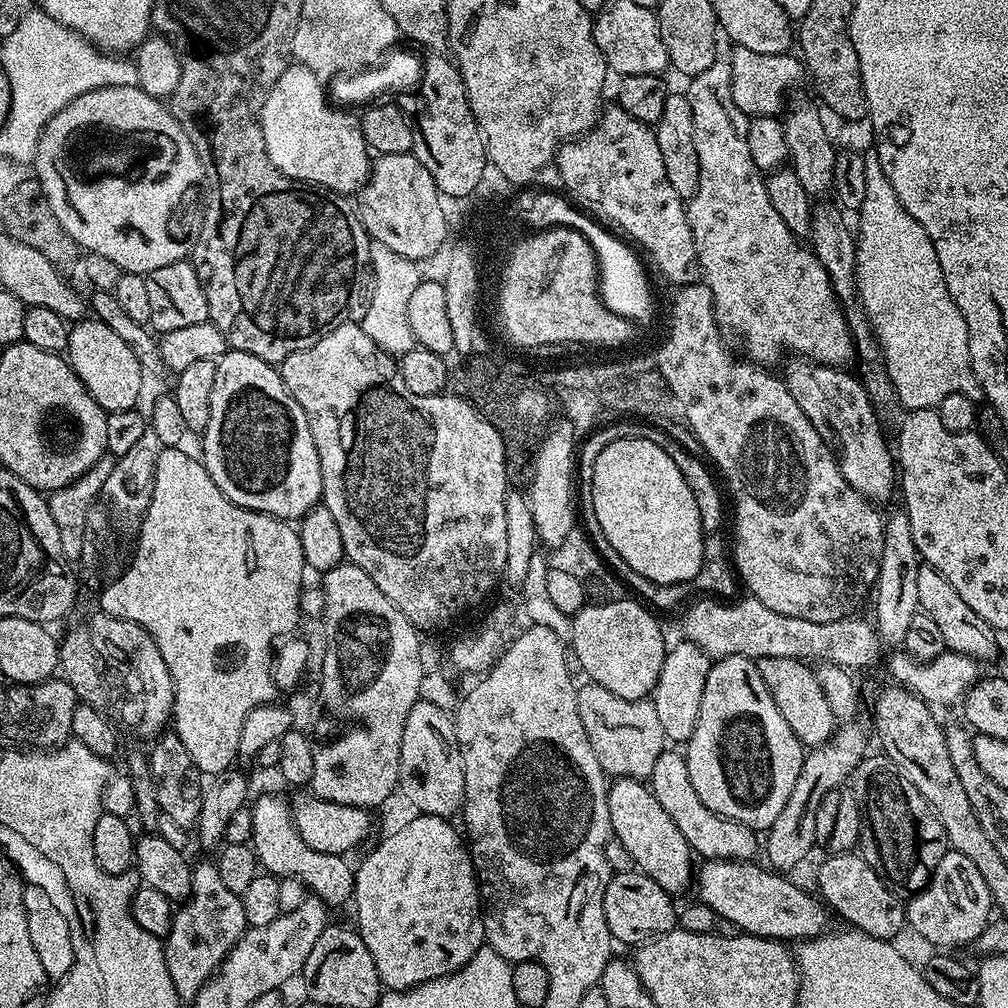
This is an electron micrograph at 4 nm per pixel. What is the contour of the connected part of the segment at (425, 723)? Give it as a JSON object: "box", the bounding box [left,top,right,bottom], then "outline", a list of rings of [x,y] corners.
{"box":[398,699,464,818],"outline":[[[422,699],[417,700],[414,706],[410,706],[410,714],[406,714],[406,726],[402,730],[402,746],[400,747],[398,792],[416,807],[417,813],[425,816],[452,818],[455,817],[455,812],[457,815],[464,806],[462,754],[460,743],[456,740],[456,726],[453,717],[447,711]]]}

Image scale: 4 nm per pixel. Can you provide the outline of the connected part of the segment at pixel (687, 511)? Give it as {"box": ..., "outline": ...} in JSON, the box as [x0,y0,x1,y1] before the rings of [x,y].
{"box":[592,434,704,584],"outline":[[[621,434],[602,450],[602,454],[598,454],[598,462],[594,462],[592,497],[594,514],[598,514],[598,526],[602,526],[606,542],[618,550],[623,567],[636,572],[632,574],[639,579],[655,584],[686,584],[700,573],[704,565],[704,527],[698,502],[694,502],[690,486],[686,486],[682,470],[674,466],[674,458],[647,435]]]}

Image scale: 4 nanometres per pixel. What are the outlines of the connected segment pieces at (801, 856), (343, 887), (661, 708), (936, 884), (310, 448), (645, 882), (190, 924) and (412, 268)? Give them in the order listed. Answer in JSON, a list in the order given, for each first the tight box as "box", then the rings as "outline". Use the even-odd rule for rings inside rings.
[{"box":[762,722,868,874],"outline":[[[856,722],[841,723],[826,743],[811,749],[805,755],[802,770],[798,774],[798,782],[794,782],[794,790],[790,790],[790,798],[786,798],[786,806],[782,806],[782,814],[778,814],[778,818],[774,818],[774,822],[766,829],[768,841],[766,839],[763,841],[762,852],[763,855],[768,855],[767,863],[773,869],[784,874],[791,873],[791,868],[798,867],[811,854],[812,848],[817,847],[814,825],[818,818],[818,806],[822,806],[822,798],[826,798],[826,794],[830,794],[830,790],[841,787],[856,771],[856,767],[866,755],[864,747],[867,746],[868,740],[858,725],[859,723]]]},{"box":[251,796,356,905],"outline":[[[260,796],[251,805],[252,810],[252,838],[251,847],[256,850],[259,867],[265,873],[277,878],[294,876],[304,883],[305,889],[317,896],[317,901],[325,905],[344,904],[353,899],[356,890],[356,873],[353,865],[347,864],[344,856],[322,854],[318,850],[310,850],[306,842],[298,834],[289,801],[280,796]]]},{"box":[650,639,713,746],"outline":[[[681,639],[680,644],[676,644],[667,649],[662,662],[662,670],[658,674],[658,682],[654,686],[650,697],[654,710],[658,710],[658,723],[662,725],[665,741],[672,740],[676,746],[687,745],[688,740],[694,734],[694,726],[698,726],[698,710],[702,710],[702,694],[706,690],[706,678],[710,674],[713,661],[696,644],[691,644],[688,640]]]},{"box":[906,850,993,950],"outline":[[[950,850],[932,871],[928,885],[907,901],[906,924],[926,943],[941,944],[944,947],[941,949],[954,950],[958,944],[975,942],[990,922],[993,912],[992,895],[990,890],[986,890],[986,882],[982,874],[978,874],[974,862],[970,862],[966,854]]]},{"box":[202,350,324,522],"outline":[[[228,350],[216,361],[214,391],[210,394],[210,422],[206,422],[202,439],[204,468],[230,502],[289,522],[299,521],[321,503],[324,494],[322,466],[318,462],[314,434],[310,434],[310,422],[302,406],[298,406],[290,390],[286,390],[279,371],[262,358]]]},{"box":[604,870,677,946],"outline":[[[633,870],[631,872],[618,872],[613,875],[606,886],[604,895],[604,909],[606,910],[606,926],[610,930],[613,941],[631,946],[639,946],[671,932],[677,927],[676,908],[672,905],[673,897],[654,878],[645,872]]]},{"box":[163,859,248,1002],"outline":[[[211,859],[198,863],[192,869],[192,892],[187,900],[175,909],[170,934],[163,941],[166,966],[170,970],[170,980],[174,982],[174,990],[181,1001],[190,1002],[202,990],[206,981],[214,975],[228,952],[244,937],[248,928],[248,919],[244,913],[244,902],[222,883],[222,874],[218,874],[215,863]]]},{"box":[362,242,422,358],"outline":[[[372,242],[368,246],[368,262],[370,265],[370,295],[362,317],[362,326],[366,334],[382,351],[399,358],[405,356],[411,348],[417,347],[414,334],[410,330],[410,318],[406,318],[406,309],[410,306],[410,298],[414,294],[414,286],[422,279],[417,261],[406,258],[402,254],[394,254],[390,246]]]}]

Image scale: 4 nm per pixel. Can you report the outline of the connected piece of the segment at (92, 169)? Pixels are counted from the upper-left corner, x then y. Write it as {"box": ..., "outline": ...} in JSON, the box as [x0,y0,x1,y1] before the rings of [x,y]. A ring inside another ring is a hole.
{"box":[34,84,205,274],"outline":[[[136,84],[90,90],[50,118],[42,130],[36,146],[34,176],[39,180],[46,198],[50,202],[50,210],[54,210],[54,218],[58,218],[58,222],[66,230],[66,234],[70,234],[70,238],[74,238],[85,253],[102,254],[102,258],[110,258],[110,262],[118,262],[121,272],[147,274],[158,270],[158,266],[170,266],[170,262],[185,259],[196,244],[196,239],[200,237],[202,200],[200,204],[200,192],[192,187],[199,180],[205,179],[204,163],[200,161],[196,147],[190,142],[186,130],[182,130],[180,123],[172,117],[171,111],[165,105],[163,108],[160,104],[163,103],[157,97],[146,94]]]}

